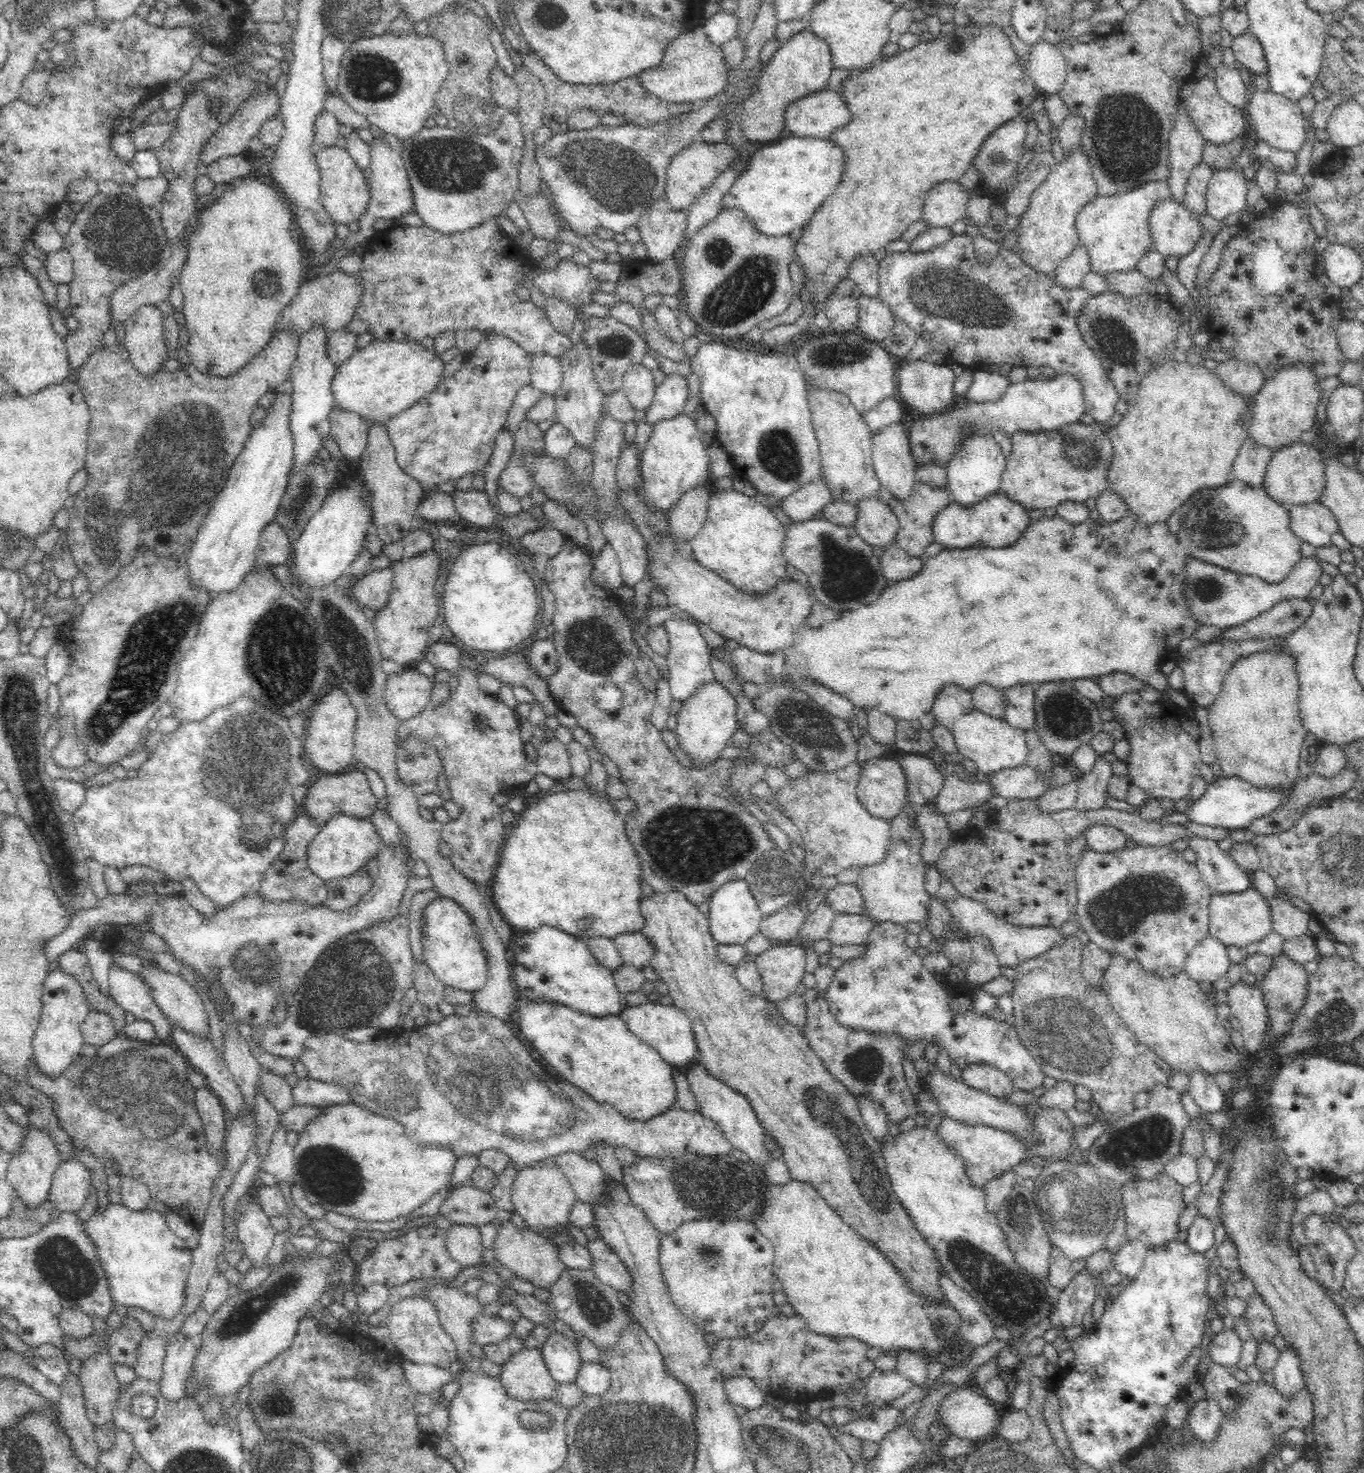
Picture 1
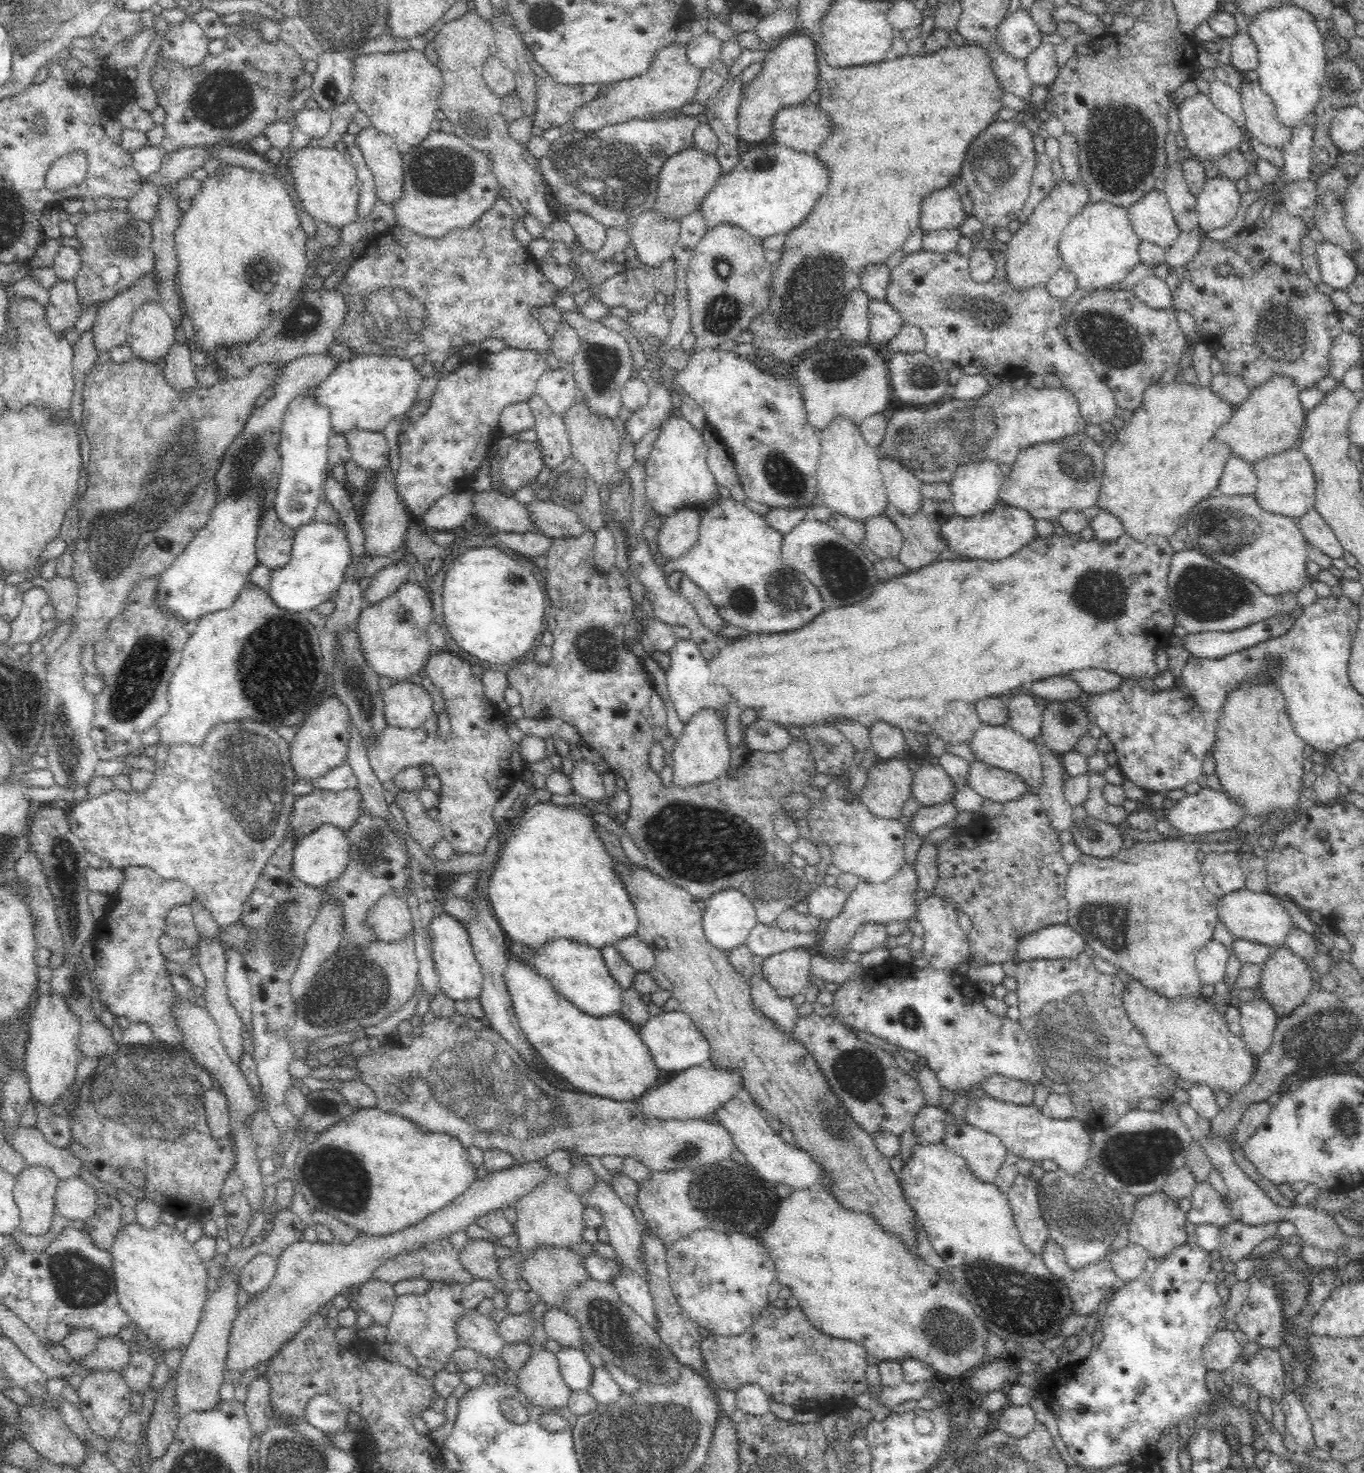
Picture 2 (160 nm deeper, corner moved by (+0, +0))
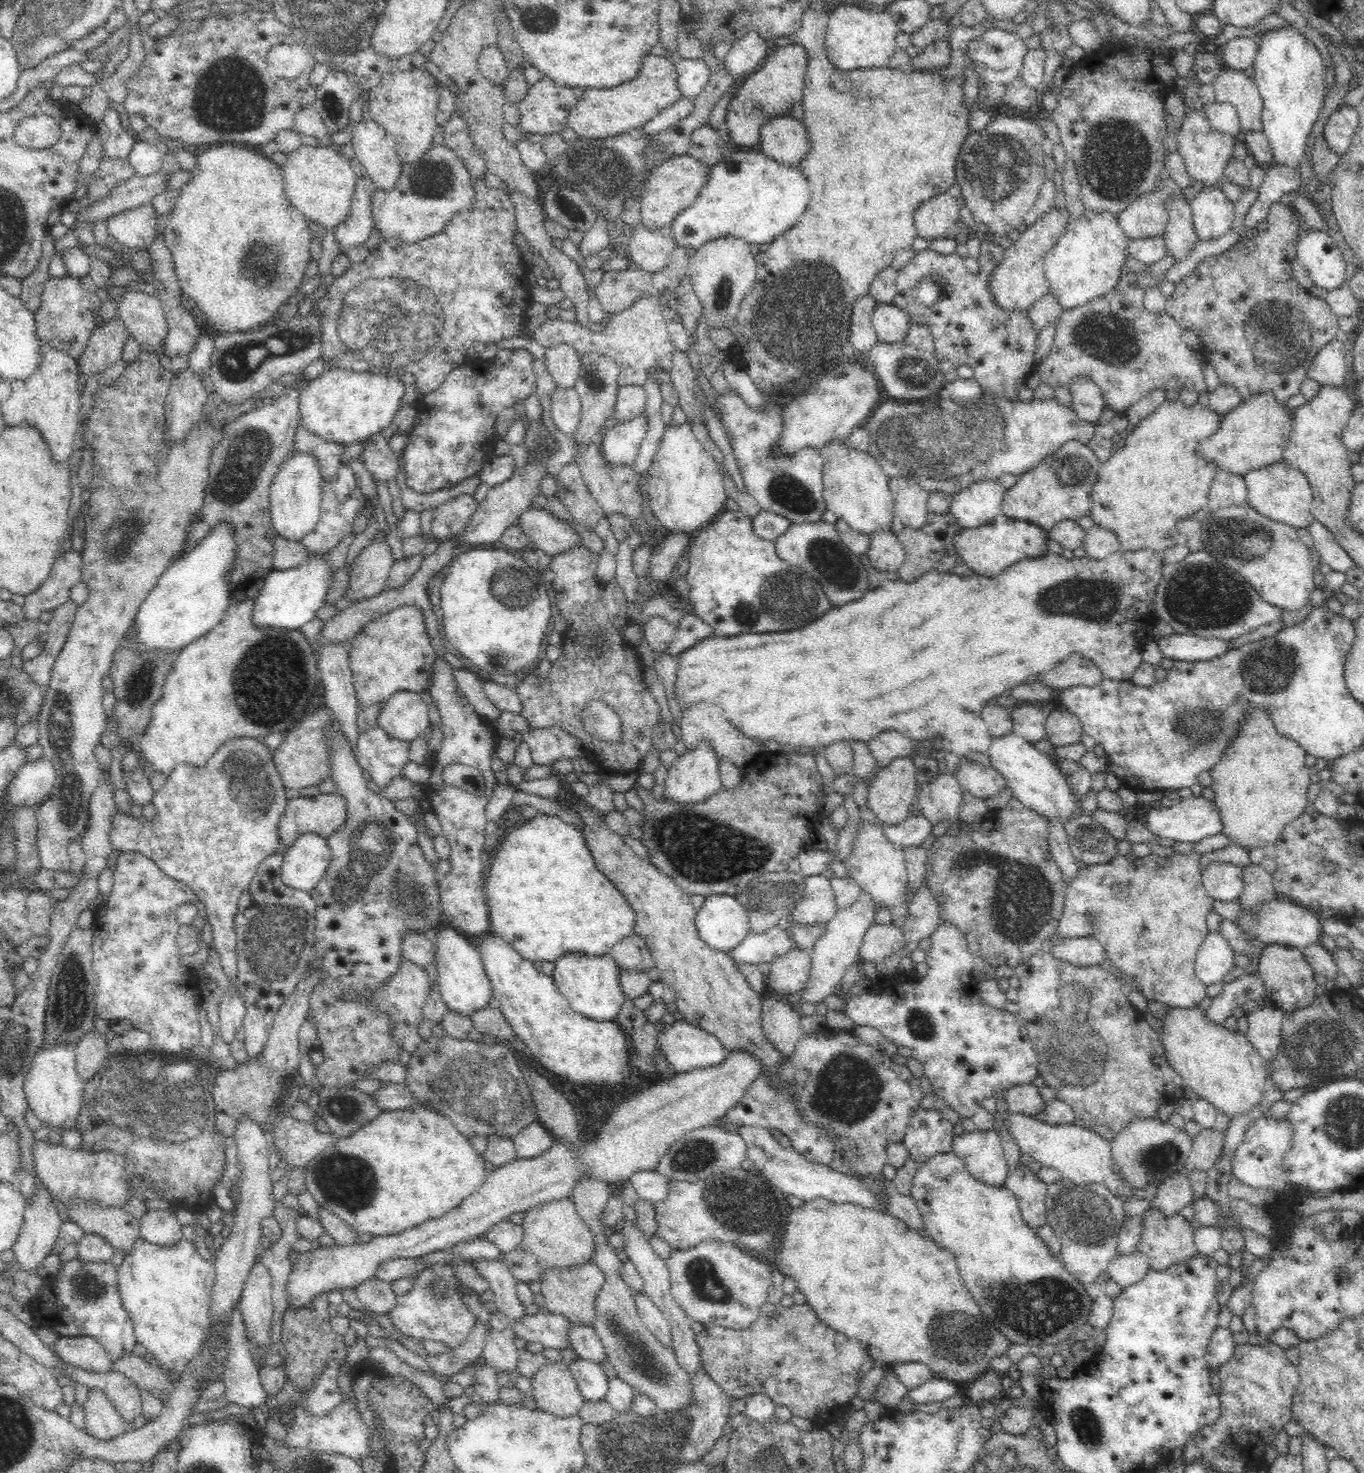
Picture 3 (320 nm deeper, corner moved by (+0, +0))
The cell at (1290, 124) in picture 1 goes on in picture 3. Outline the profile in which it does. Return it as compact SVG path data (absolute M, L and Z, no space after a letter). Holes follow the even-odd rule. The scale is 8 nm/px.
M1225 68L1211 84L1214 86L1216 101L1234 105L1243 132L1262 130L1263 100L1253 80L1243 71Z

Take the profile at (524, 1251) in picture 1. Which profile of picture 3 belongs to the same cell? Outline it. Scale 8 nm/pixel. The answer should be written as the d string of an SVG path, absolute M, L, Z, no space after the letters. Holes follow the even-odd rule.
M592 1260L568 1268L546 1268L538 1282L544 1297L544 1311L565 1316L573 1324L592 1325L594 1302L605 1278L600 1267Z

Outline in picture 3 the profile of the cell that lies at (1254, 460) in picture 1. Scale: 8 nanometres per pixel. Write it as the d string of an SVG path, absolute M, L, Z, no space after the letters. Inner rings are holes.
M1217 468L1214 482L1207 497L1206 509L1218 510L1228 506L1242 506L1247 503L1248 488L1244 476L1236 476L1227 470Z

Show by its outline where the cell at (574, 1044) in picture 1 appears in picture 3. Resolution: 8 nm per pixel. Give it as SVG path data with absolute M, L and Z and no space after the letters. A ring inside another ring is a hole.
M488 933L474 938L474 942L494 992L493 997L499 1002L499 1011L513 1028L514 1035L530 1050L536 1062L550 1072L556 1072L576 1084L602 1086L602 1088L628 1085L633 1067L629 1057L632 1054L632 1041L628 1039L628 1035L620 1028L617 1021L590 1020L574 1012L568 999L556 988L553 978L538 972L531 961L522 959L522 956L500 936Z

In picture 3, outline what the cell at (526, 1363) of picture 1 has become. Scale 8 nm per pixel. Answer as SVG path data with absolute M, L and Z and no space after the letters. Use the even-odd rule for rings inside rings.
M548 1360L539 1372L532 1378L532 1396L536 1400L537 1409L548 1412L558 1417L570 1417L579 1415L579 1409L584 1405L582 1397L568 1364L561 1361Z

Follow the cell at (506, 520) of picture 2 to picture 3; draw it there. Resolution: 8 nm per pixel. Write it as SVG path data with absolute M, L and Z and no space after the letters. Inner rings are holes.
M546 508L524 510L518 518L518 525L528 535L533 552L543 555L545 559L581 546L580 535L574 527Z

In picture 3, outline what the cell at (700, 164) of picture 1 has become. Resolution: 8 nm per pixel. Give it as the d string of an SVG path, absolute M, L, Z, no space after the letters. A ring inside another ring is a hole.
M688 153L673 156L670 160L662 162L650 170L646 182L645 191L640 198L640 223L656 230L665 226L671 226L674 218L684 212L691 204L694 204L698 193L710 176L711 167L702 164Z

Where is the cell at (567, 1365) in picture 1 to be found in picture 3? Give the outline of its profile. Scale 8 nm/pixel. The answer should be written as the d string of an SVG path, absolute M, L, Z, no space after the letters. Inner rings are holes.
M577 1357L569 1365L574 1381L586 1401L605 1401L609 1379L600 1363Z

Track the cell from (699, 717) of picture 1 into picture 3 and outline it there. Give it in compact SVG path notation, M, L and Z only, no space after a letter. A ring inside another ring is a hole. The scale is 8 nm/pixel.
M707 740L698 742L696 748L686 748L686 752L672 762L667 770L668 777L665 780L663 798L682 804L704 802L708 796L716 794L721 789L718 762L719 758Z

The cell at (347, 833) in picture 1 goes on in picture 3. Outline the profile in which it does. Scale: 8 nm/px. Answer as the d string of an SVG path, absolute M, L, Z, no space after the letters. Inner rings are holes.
M306 832L283 854L281 881L290 888L310 893L330 864L327 837Z

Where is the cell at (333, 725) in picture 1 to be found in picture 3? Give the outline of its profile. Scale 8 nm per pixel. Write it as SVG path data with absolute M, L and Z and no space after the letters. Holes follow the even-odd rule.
M328 706L307 713L296 726L283 735L282 743L273 753L273 761L285 788L298 790L306 786L317 786L331 776L329 748L325 741L325 726L334 721L334 713Z

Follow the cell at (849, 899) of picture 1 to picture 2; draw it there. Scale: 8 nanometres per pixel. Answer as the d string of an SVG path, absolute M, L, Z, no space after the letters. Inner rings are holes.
M820 884L813 892L809 892L808 898L801 908L815 918L826 919L836 918L842 912L847 896L835 885Z

